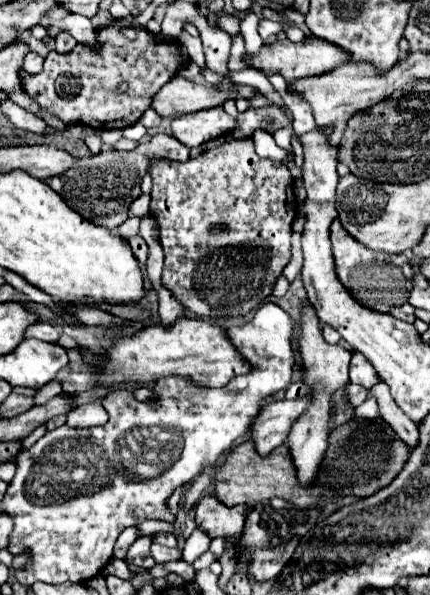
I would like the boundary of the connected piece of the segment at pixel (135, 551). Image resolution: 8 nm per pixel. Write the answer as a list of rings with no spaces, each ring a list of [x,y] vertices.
[[[153,535],[138,538],[128,549],[126,561],[140,568],[146,568],[146,573],[152,569],[156,562],[150,555]]]

